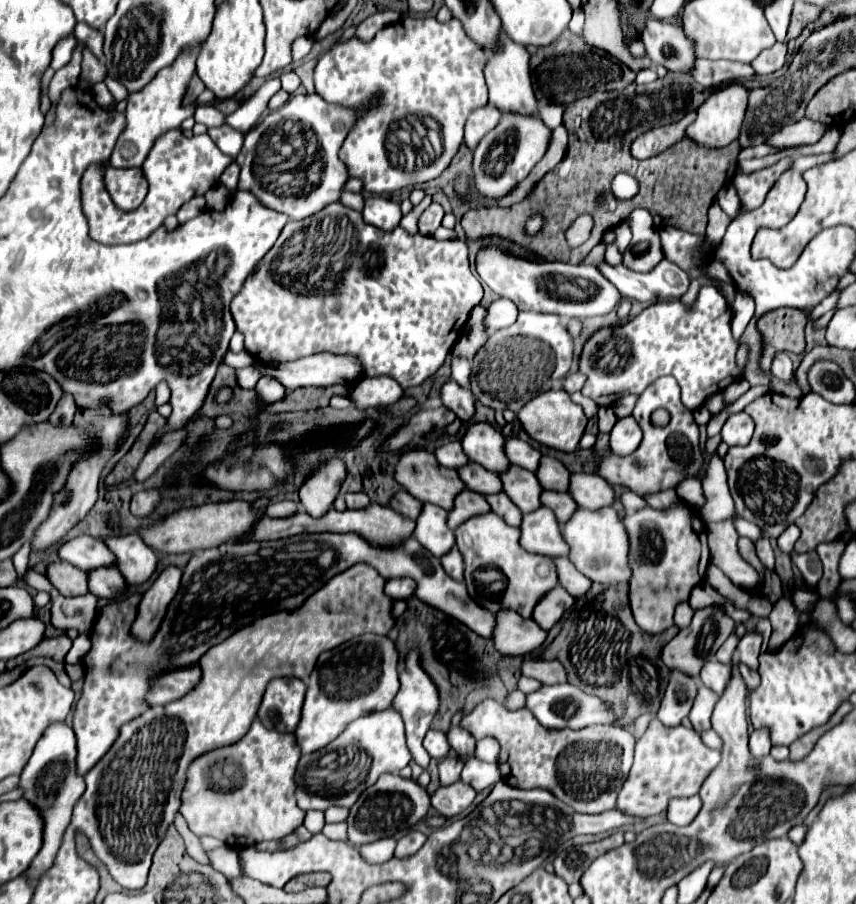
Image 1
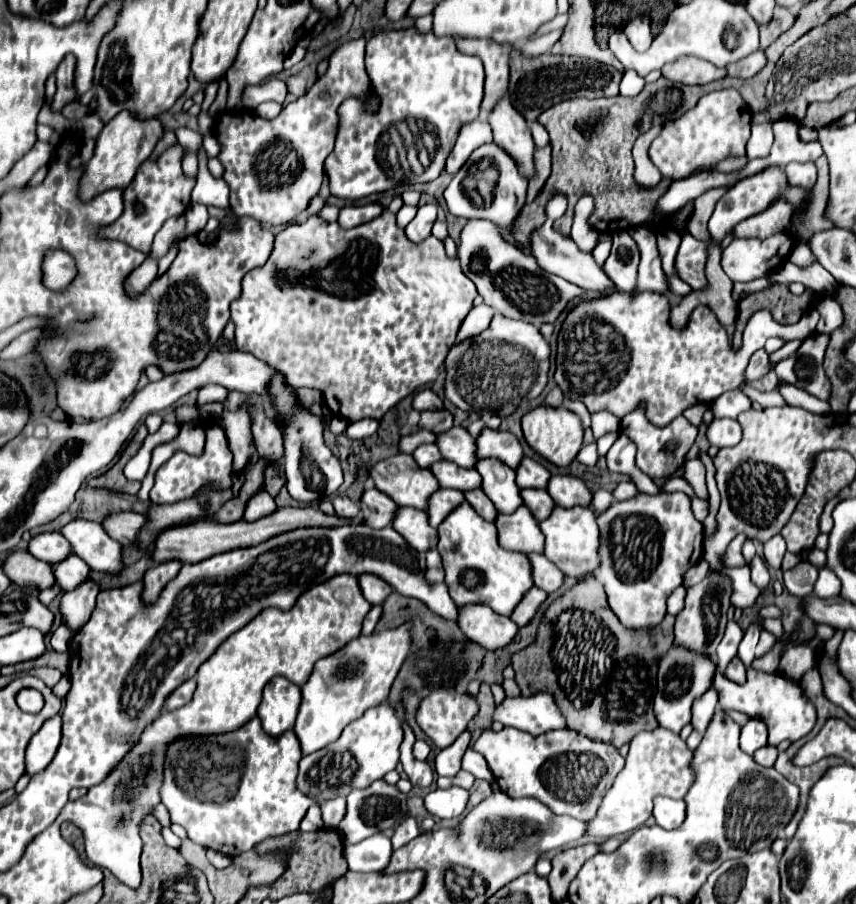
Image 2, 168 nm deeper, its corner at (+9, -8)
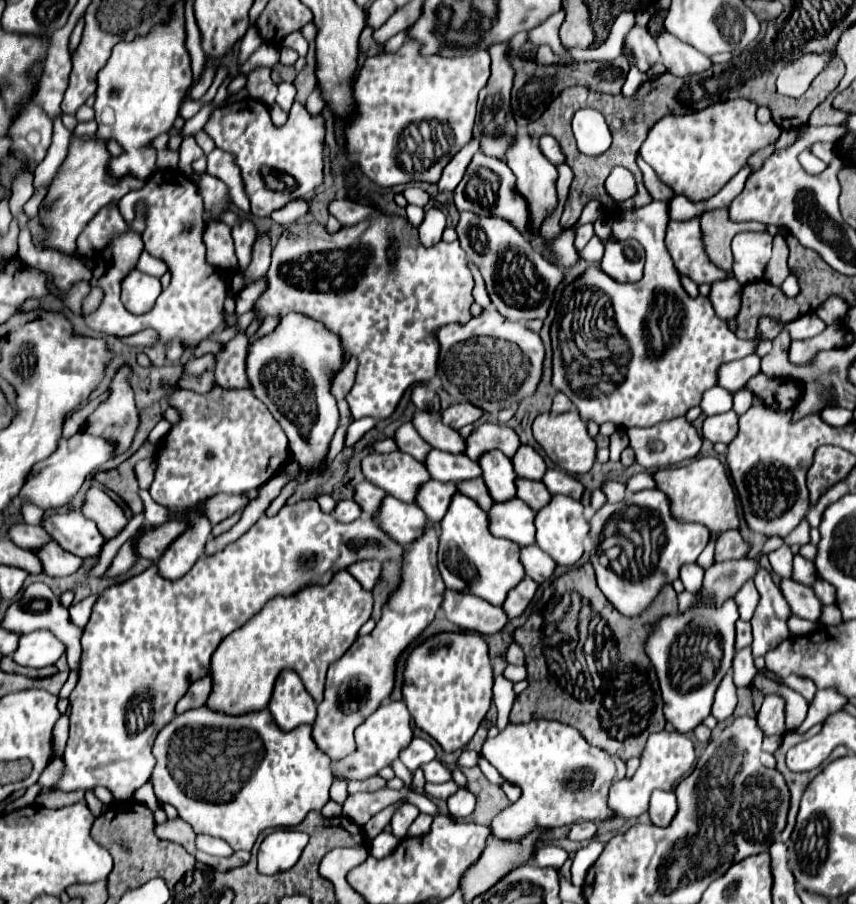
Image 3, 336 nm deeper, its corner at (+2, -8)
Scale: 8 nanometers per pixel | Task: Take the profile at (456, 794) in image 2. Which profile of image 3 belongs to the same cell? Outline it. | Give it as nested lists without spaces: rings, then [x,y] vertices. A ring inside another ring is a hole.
[[[458,789],[454,795],[448,797],[448,811],[454,819],[464,819],[468,815],[472,815],[476,799],[468,789]]]

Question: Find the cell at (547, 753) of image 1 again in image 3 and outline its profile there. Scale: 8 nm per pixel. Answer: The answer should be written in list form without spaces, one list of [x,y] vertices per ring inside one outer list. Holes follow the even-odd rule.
[[[536,719],[530,723],[508,723],[504,731],[500,731],[496,737],[490,737],[482,745],[482,757],[488,759],[498,773],[512,785],[518,785],[522,795],[516,803],[506,807],[502,813],[498,813],[492,821],[492,833],[500,839],[520,839],[534,827],[546,827],[556,829],[562,825],[578,823],[578,821],[604,821],[610,819],[612,813],[606,809],[608,789],[610,785],[626,775],[626,763],[618,757],[602,751],[600,747],[590,745],[580,731],[576,731],[570,725],[564,725],[560,721],[546,721]]]

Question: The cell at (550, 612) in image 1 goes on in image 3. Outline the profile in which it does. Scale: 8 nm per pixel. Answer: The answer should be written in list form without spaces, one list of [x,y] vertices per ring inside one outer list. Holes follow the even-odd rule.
[[[524,577],[524,581],[520,581],[520,585],[514,587],[514,589],[508,593],[506,605],[502,607],[502,609],[506,611],[506,615],[508,615],[510,619],[520,617],[520,615],[526,611],[526,607],[530,605],[530,601],[532,601],[536,589],[538,589],[538,585],[536,585],[534,581],[530,581],[530,577]]]

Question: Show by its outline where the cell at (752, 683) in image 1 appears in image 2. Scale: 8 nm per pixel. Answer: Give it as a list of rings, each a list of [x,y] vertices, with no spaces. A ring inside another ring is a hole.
[[[733,657],[723,675],[725,675],[727,679],[735,681],[735,683],[743,683],[743,681],[745,681],[745,671],[747,671],[747,667],[743,665],[743,661],[739,661],[739,657]]]

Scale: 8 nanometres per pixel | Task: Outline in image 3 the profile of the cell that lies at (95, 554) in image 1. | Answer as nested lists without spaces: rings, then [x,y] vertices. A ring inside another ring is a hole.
[[[26,523],[12,525],[8,535],[16,545],[20,545],[22,549],[30,549],[30,551],[38,551],[40,547],[52,541],[52,537],[46,533],[44,527],[32,527]]]

